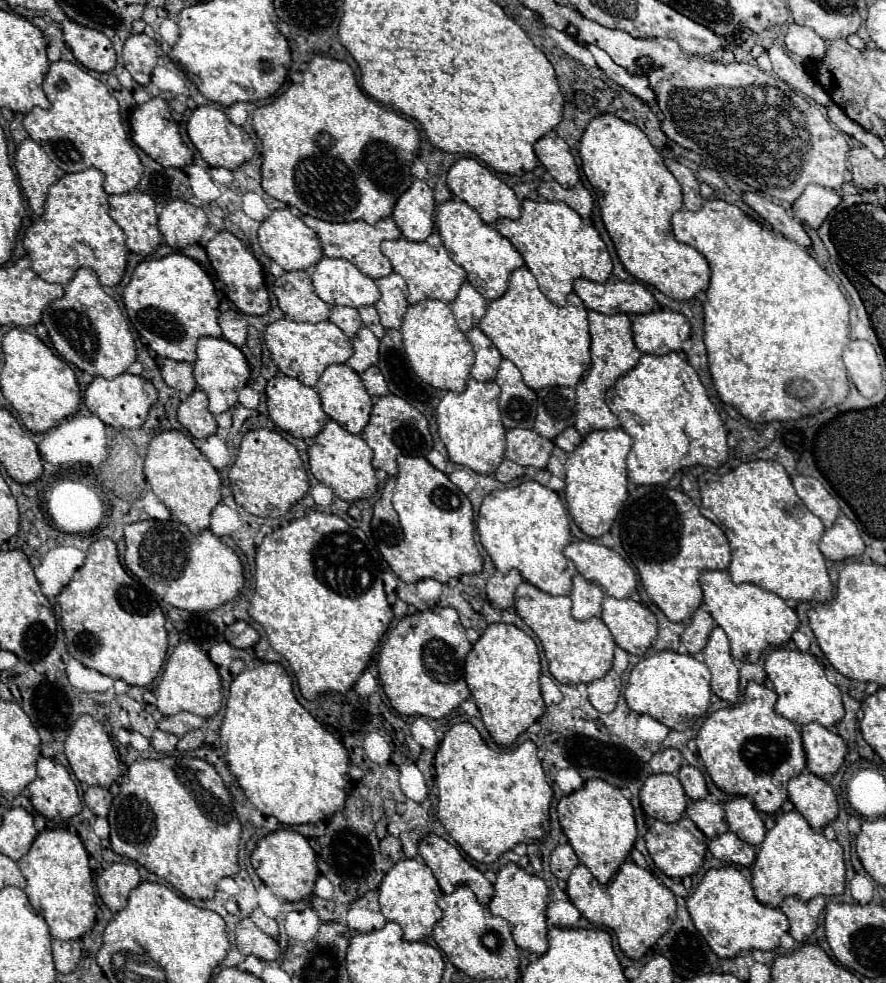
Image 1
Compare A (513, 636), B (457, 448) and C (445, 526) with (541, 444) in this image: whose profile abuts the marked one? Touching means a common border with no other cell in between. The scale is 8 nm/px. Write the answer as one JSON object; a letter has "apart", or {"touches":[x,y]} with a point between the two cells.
{"A":"apart","B":{"touches":[505,443]},"C":"apart"}

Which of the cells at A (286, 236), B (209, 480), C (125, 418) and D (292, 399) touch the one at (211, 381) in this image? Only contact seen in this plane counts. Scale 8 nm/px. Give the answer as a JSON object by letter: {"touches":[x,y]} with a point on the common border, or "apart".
{"A":"apart","B":"apart","C":"apart","D":"apart"}

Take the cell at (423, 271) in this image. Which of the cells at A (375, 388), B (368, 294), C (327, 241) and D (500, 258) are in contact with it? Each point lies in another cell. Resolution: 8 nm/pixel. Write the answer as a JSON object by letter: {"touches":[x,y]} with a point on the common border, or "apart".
{"A":"apart","B":"apart","C":{"touches":[384,254]},"D":{"touches":[456,262]}}

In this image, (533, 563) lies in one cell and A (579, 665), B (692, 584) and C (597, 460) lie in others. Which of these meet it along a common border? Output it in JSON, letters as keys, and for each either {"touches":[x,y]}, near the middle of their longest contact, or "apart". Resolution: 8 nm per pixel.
{"A":{"touches":[543,590]},"B":"apart","C":{"touches":[566,507]}}

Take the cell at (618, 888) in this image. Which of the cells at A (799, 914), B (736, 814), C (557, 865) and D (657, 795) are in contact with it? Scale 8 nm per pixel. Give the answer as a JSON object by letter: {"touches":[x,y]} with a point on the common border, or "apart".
{"A":"apart","B":"apart","C":{"touches":[572,871]},"D":"apart"}

